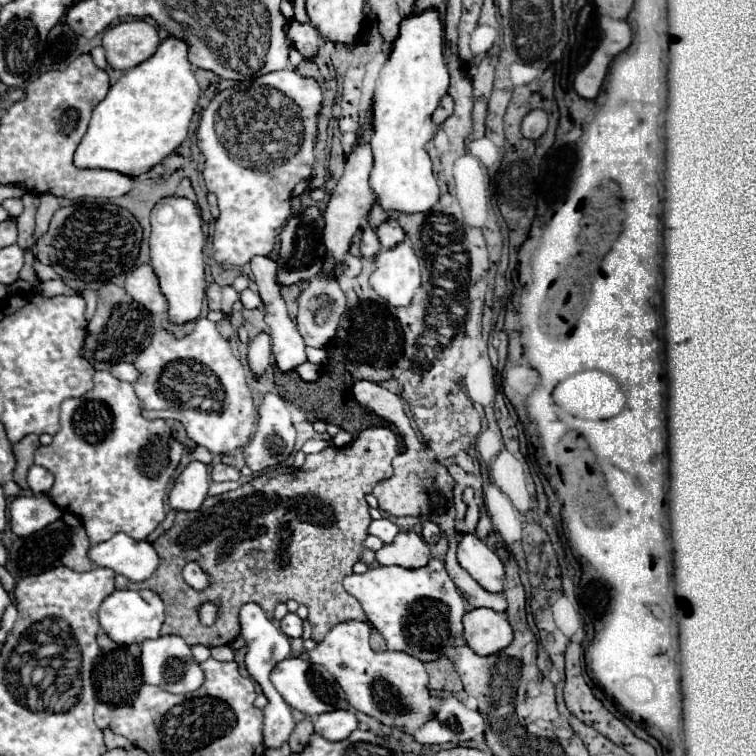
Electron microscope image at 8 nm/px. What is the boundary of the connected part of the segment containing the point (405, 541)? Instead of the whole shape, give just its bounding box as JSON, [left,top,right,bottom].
[377,531,429,569]

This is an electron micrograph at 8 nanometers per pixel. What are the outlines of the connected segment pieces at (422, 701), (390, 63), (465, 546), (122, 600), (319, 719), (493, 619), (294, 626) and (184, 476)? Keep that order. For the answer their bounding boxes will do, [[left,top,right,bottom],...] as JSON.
[[309,621,485,745],[371,7,449,213],[457,535,505,591],[99,589,165,645],[313,709,357,741],[463,607,513,655],[281,613,303,637],[169,461,209,511]]

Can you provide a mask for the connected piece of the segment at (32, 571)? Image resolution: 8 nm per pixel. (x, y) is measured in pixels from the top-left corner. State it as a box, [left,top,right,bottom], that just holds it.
[17,519,95,575]

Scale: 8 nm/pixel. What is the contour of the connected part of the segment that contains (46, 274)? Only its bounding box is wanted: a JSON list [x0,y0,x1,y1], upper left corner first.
[33,259,61,281]

